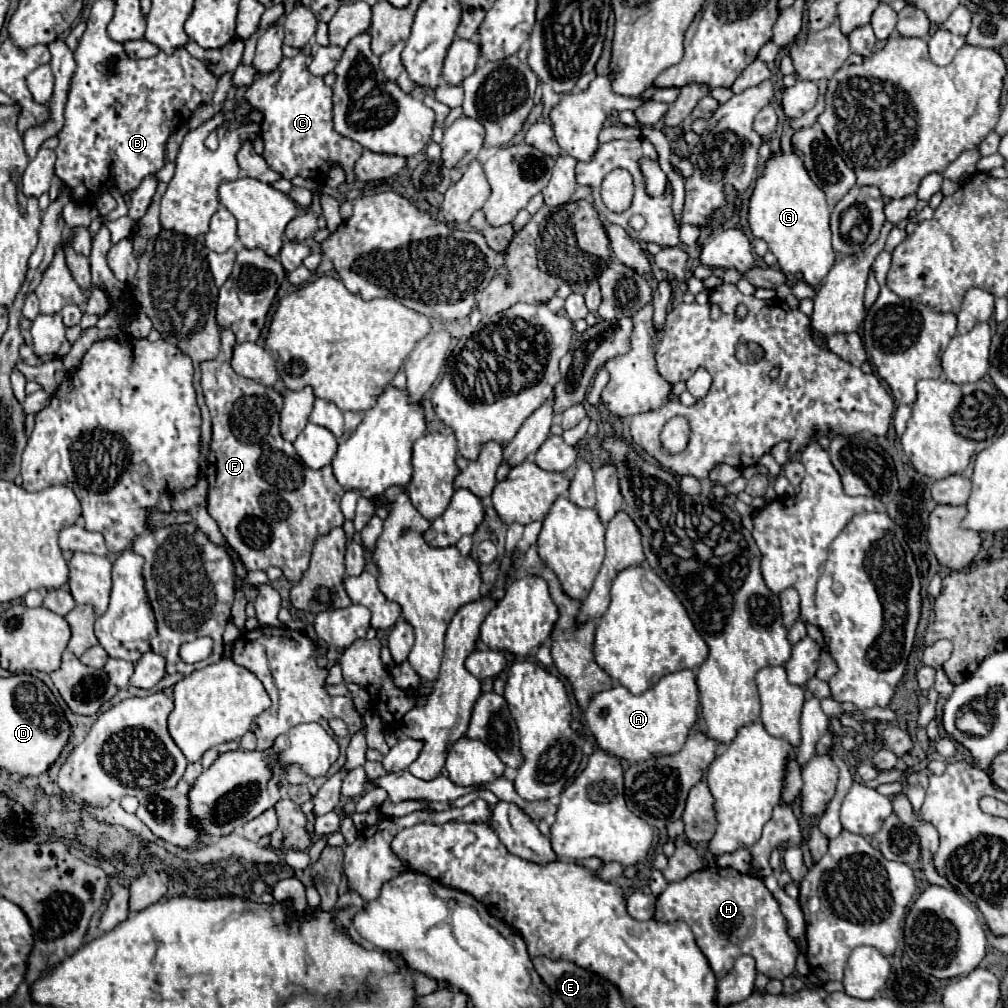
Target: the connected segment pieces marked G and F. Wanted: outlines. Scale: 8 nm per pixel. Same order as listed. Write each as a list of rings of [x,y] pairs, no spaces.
[[[794,151],[774,153],[766,163],[764,175],[756,181],[750,197],[748,221],[752,235],[768,243],[780,269],[786,275],[802,273],[810,287],[818,287],[836,261],[826,195],[812,183],[810,175],[804,171],[804,163],[800,163],[800,157]]]
[[[214,359],[200,365],[202,369],[202,391],[212,420],[212,439],[208,455],[208,513],[218,523],[220,531],[228,539],[230,547],[238,553],[246,569],[268,569],[280,567],[290,583],[298,583],[308,569],[310,553],[316,537],[326,535],[334,527],[342,527],[344,515],[340,511],[340,499],[344,489],[334,479],[332,489],[332,467],[322,467],[318,471],[308,469],[292,443],[284,441],[278,429],[282,395],[268,389],[252,379],[240,377],[230,363]]]

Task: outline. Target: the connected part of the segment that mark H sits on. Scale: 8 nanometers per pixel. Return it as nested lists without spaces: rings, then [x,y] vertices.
[[[732,867],[702,869],[678,883],[670,883],[656,901],[654,919],[666,923],[688,923],[700,951],[706,955],[718,979],[722,979],[732,969],[736,959],[743,954],[752,955],[758,971],[764,975],[772,975],[770,979],[786,979],[794,973],[794,961],[798,957],[798,951],[786,931],[786,919],[780,911],[780,905],[766,889],[762,879],[740,873]]]

